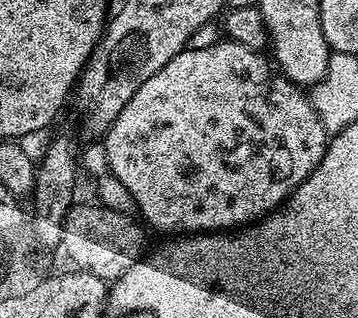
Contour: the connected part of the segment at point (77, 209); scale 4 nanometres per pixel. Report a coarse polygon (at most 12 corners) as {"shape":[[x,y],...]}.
{"shape":[[73,202],[60,247],[115,281],[145,254],[131,214]]}

